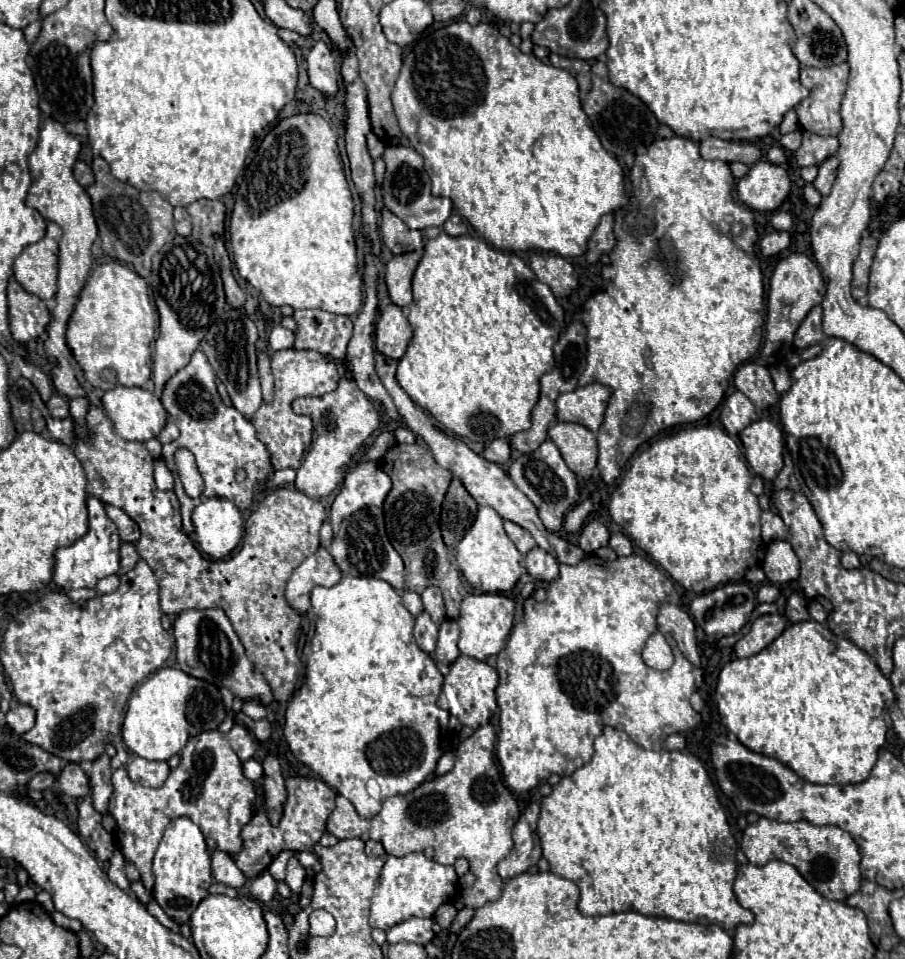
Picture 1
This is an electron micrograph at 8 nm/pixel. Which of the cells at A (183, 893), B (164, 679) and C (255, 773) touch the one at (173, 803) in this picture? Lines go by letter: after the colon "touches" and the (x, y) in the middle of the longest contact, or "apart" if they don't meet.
A: touches (162, 836)
B: touches (195, 735)
C: touches (246, 776)

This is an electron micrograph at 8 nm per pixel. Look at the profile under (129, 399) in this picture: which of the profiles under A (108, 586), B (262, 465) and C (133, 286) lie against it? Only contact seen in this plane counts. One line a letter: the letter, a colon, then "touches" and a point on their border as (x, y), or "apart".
A: apart
B: touches (163, 406)
C: touches (123, 386)

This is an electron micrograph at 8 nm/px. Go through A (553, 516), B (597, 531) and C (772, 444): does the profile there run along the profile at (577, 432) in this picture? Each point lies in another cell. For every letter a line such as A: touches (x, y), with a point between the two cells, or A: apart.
A: touches (563, 458)
B: apart
C: apart

